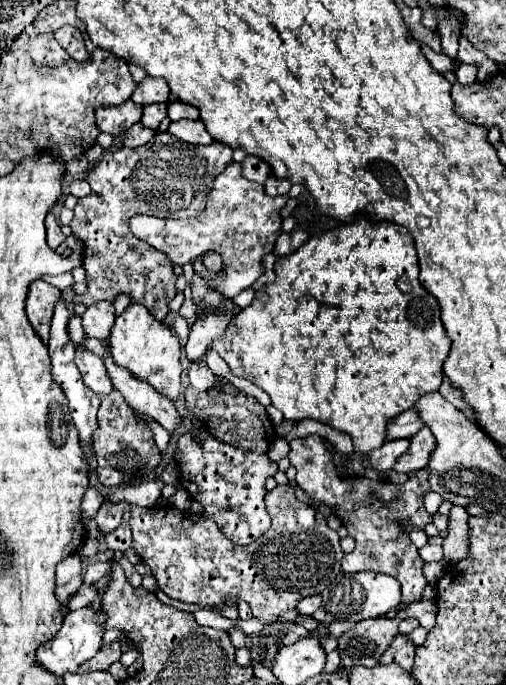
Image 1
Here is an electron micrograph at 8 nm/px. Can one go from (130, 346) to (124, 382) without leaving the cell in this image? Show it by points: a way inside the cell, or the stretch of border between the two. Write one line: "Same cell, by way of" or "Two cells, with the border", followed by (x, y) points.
Two cells, with the border (109, 352), (113, 355), (113, 360), (117, 364), (130, 370), (132, 375), (135, 375), (138, 379), (148, 382), (159, 394), (172, 399)

